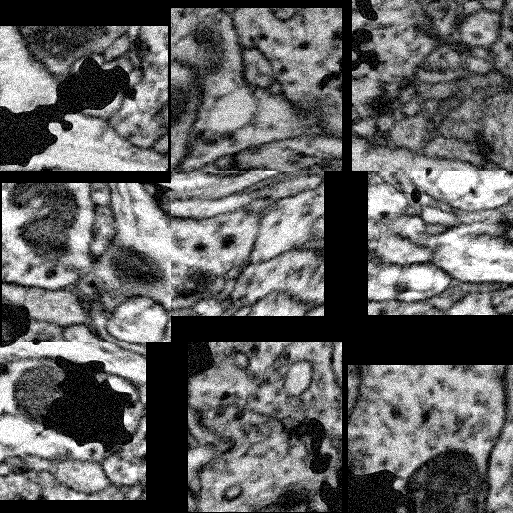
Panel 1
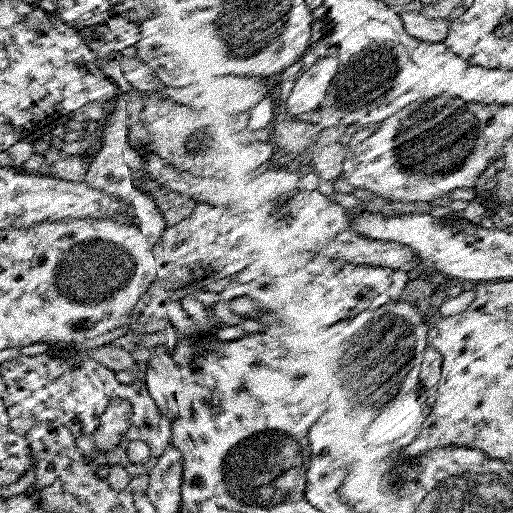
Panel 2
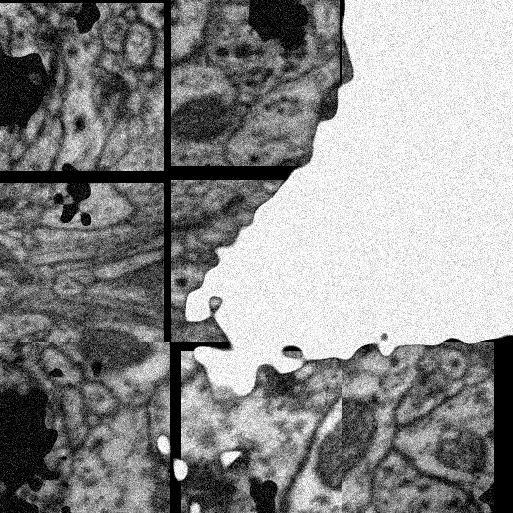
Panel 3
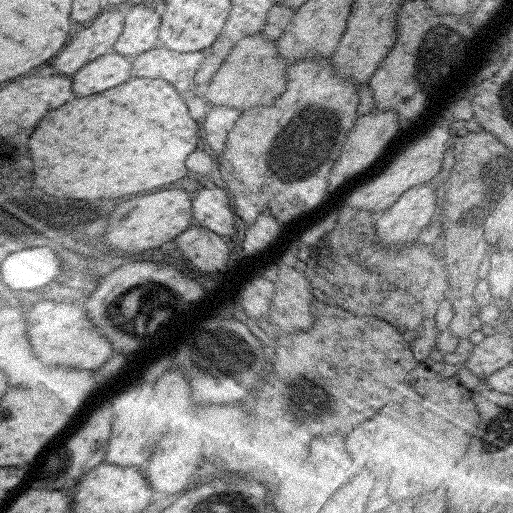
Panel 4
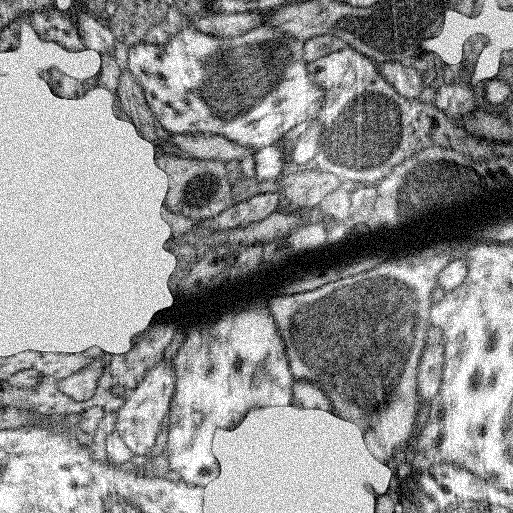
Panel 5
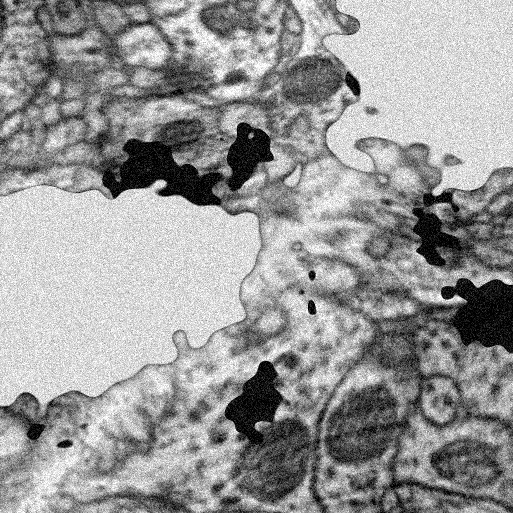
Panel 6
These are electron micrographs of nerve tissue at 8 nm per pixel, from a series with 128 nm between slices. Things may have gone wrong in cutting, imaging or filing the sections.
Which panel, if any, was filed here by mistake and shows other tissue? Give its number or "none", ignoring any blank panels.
4

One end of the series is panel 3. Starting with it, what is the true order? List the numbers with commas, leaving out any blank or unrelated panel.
3, 6, 1, 2, 5

